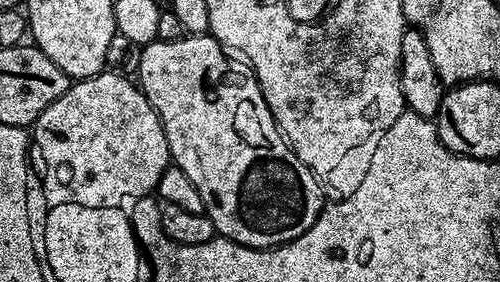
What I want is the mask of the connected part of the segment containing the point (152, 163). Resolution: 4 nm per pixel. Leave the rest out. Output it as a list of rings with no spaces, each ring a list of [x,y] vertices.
[[[103,71],[95,77],[75,80],[60,99],[51,101],[48,108],[32,126],[34,141],[38,144],[38,157],[42,160],[42,181],[52,192],[46,199],[47,206],[61,201],[78,201],[84,208],[110,205],[121,196],[137,194],[144,197],[157,190],[160,175],[170,166],[170,148],[158,112],[133,80],[118,73]]]

